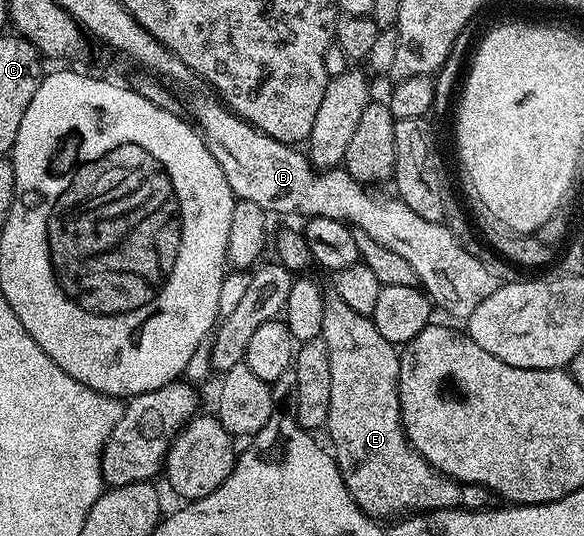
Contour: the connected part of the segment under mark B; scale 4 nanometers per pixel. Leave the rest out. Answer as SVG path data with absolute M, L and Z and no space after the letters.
M209 98L192 100L190 111L206 148L212 157L216 157L216 165L224 169L224 177L228 177L235 200L252 201L252 205L260 205L260 209L267 213L274 214L275 211L278 215L323 215L368 233L372 241L380 241L384 249L392 249L392 253L404 257L404 261L416 269L418 283L426 294L450 315L469 317L481 299L494 292L494 275L482 271L479 257L459 247L457 240L451 237L446 239L450 251L442 251L442 223L416 217L416 213L397 197L377 199L369 195L366 192L369 190L357 183L345 169L315 170L309 158L301 150L298 152L297 146L268 137L215 98Z

